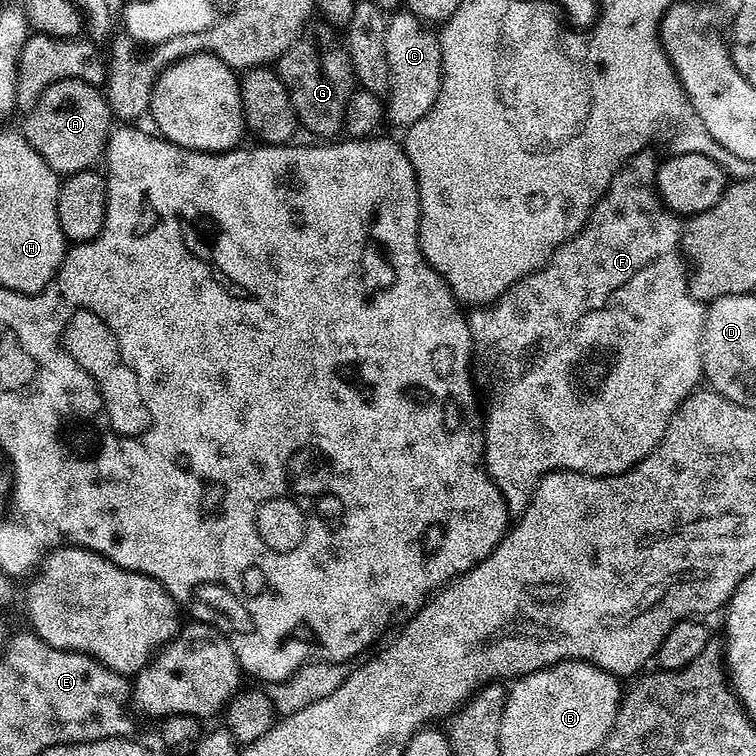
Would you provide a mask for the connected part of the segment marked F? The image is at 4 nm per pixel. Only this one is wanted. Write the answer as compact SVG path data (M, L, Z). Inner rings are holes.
M651 151L639 152L637 156L632 156L614 174L610 186L602 194L602 198L592 208L592 213L588 216L588 221L582 226L582 230L574 238L570 238L566 243L556 250L553 256L542 265L536 272L532 272L526 278L516 280L510 287L502 293L494 304L487 306L476 306L467 313L468 329L472 339L472 363L470 365L470 375L474 381L474 388L482 397L482 427L484 429L484 466L488 470L488 476L498 486L502 498L506 502L509 513L519 514L524 511L524 507L530 502L532 489L536 487L541 476L546 472L581 472L583 476L617 476L620 472L625 472L628 468L633 468L639 460L646 458L656 449L657 442L663 438L668 423L672 421L672 416L676 409L685 398L691 396L693 392L701 387L704 367L702 366L702 338L704 337L704 314L705 305L691 296L688 289L689 269L686 267L685 257L681 253L681 229L682 220L677 213L672 212L662 201L660 195L656 193L656 169L658 160L651 156Z

